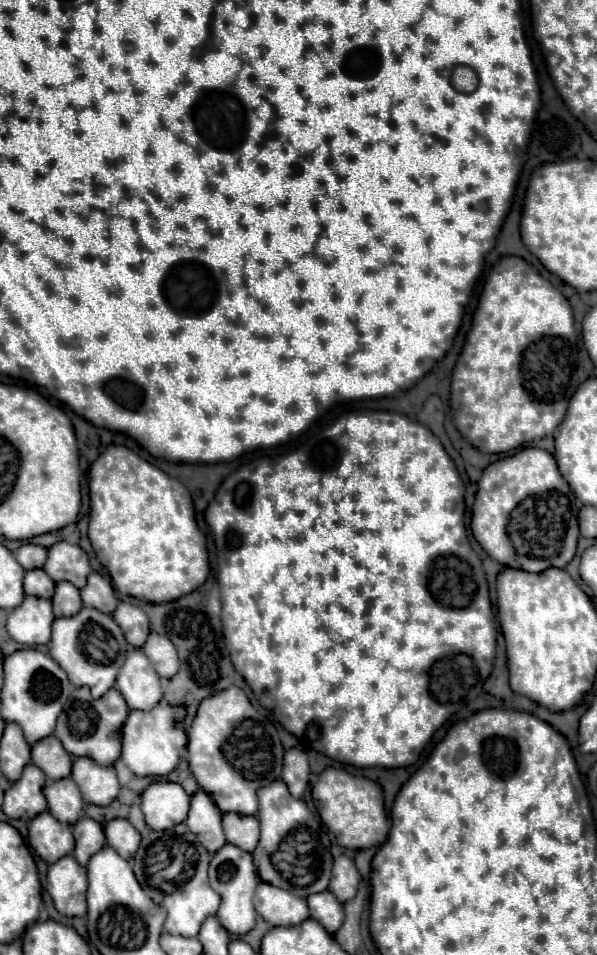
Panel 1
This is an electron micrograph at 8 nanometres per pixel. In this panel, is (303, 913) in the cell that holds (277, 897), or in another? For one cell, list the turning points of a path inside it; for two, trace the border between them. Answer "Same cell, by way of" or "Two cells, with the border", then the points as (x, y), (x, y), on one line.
Same cell, by way of (290, 913)

